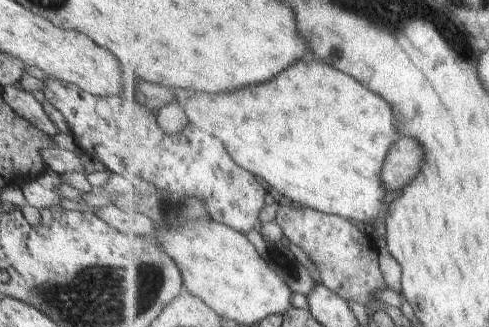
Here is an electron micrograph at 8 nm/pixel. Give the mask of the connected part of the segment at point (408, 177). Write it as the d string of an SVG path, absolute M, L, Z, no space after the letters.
M402 138L391 147L382 177L390 190L402 191L410 186L425 168L425 148L413 138Z

